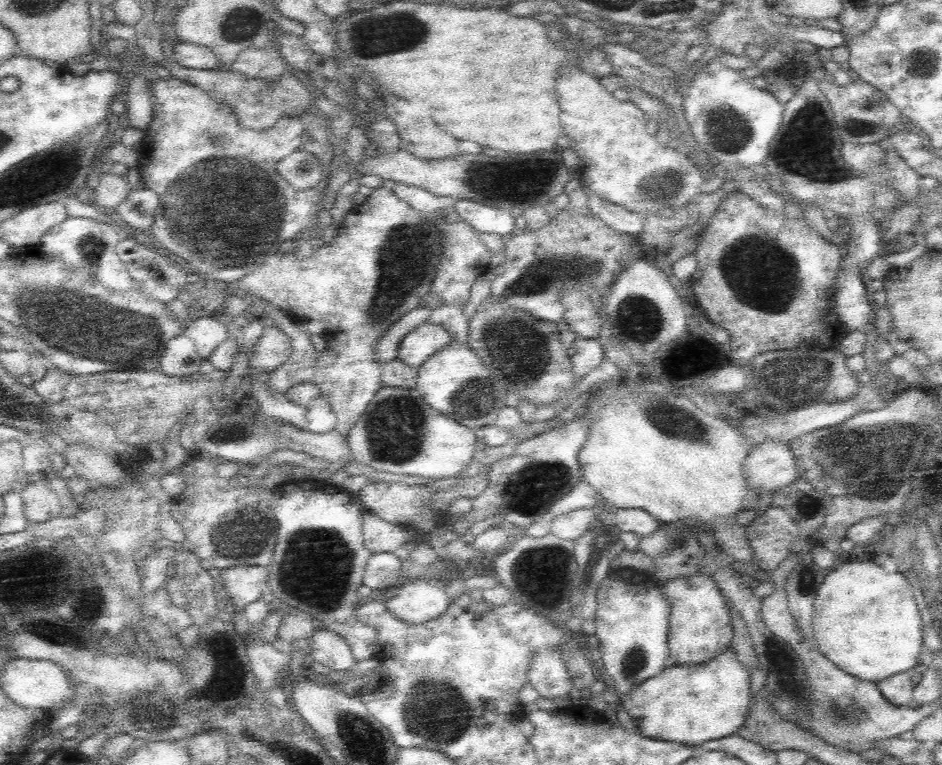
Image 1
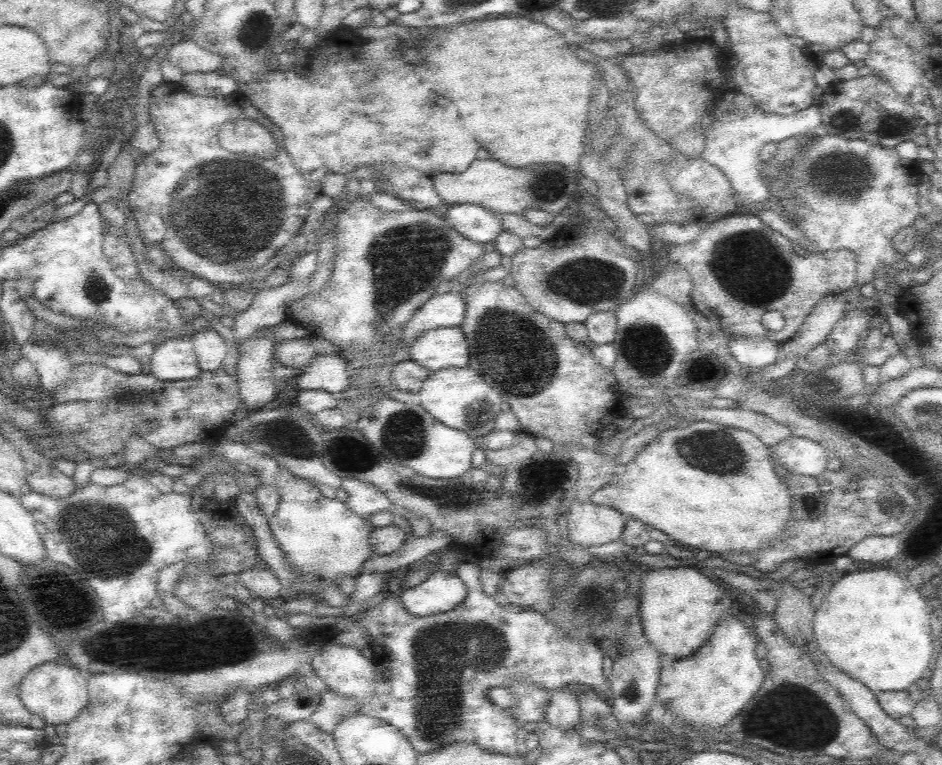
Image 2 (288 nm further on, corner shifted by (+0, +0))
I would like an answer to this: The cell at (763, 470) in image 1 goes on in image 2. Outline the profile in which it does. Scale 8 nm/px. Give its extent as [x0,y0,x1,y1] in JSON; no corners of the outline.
[772,436,832,478]

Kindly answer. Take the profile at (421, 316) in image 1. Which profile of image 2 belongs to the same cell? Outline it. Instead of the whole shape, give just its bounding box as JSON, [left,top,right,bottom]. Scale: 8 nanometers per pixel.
[400,292,466,346]

